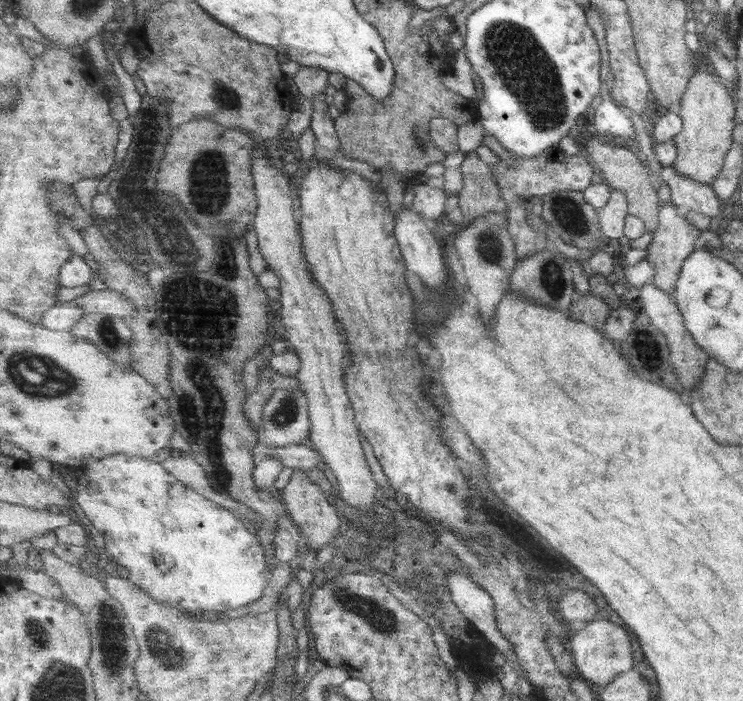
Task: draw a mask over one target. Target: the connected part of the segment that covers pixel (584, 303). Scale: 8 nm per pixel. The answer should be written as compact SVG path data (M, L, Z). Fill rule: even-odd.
M589 291L586 295L576 295L568 313L574 320L585 322L593 325L595 329L602 330L611 312L608 302Z

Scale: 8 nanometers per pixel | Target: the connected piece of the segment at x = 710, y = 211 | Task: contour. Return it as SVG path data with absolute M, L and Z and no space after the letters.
M673 165L662 167L658 178L670 188L672 203L675 206L688 206L691 211L709 216L715 221L716 228L725 224L726 219L720 211L720 199L710 185L686 178Z

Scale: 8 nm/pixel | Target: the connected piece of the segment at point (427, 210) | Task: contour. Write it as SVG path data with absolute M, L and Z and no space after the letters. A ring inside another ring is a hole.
M426 183L414 185L414 207L427 220L435 222L447 212L449 195L444 189L438 189Z

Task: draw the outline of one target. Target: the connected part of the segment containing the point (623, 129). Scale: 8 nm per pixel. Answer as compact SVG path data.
M602 92L602 103L596 109L594 124L596 132L600 132L601 138L614 136L616 139L630 138L635 140L634 125L629 115L619 109L612 103L612 99L608 98L608 92Z

